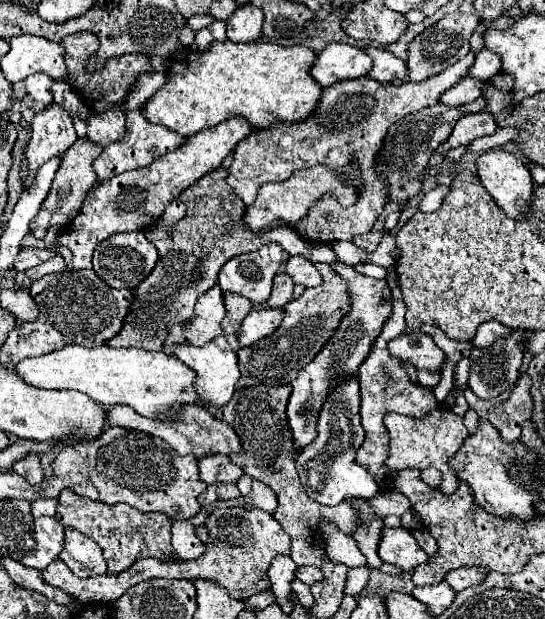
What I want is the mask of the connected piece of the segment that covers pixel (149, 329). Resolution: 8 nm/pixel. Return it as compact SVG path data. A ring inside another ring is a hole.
M219 167L209 171L189 189L185 189L179 199L187 207L187 215L173 225L173 251L171 259L159 259L149 277L145 277L133 289L133 303L127 311L121 331L109 339L105 345L109 347L137 347L147 351L161 351L163 341L169 335L171 327L177 323L189 321L193 315L193 307L197 299L209 291L217 283L219 269L235 255L249 253L259 249L265 243L281 243L289 255L307 257L311 263L331 263L335 261L335 253L327 245L309 245L305 243L293 229L275 229L271 235L255 235L251 233L245 223L243 215L246 206L243 201L229 189L227 185L227 169ZM199 269L199 279L193 281L193 273Z

